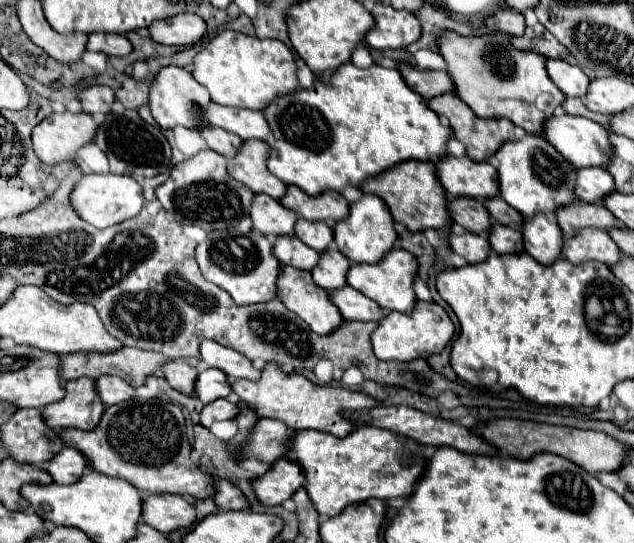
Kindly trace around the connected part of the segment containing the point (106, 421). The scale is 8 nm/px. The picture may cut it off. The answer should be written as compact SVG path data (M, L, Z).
M157 398L121 402L105 410L95 430L65 430L61 438L65 444L81 450L91 460L93 470L111 478L135 482L135 486L147 494L181 494L195 500L213 498L215 494L211 486L213 476L197 468L191 460L185 416L177 404Z

